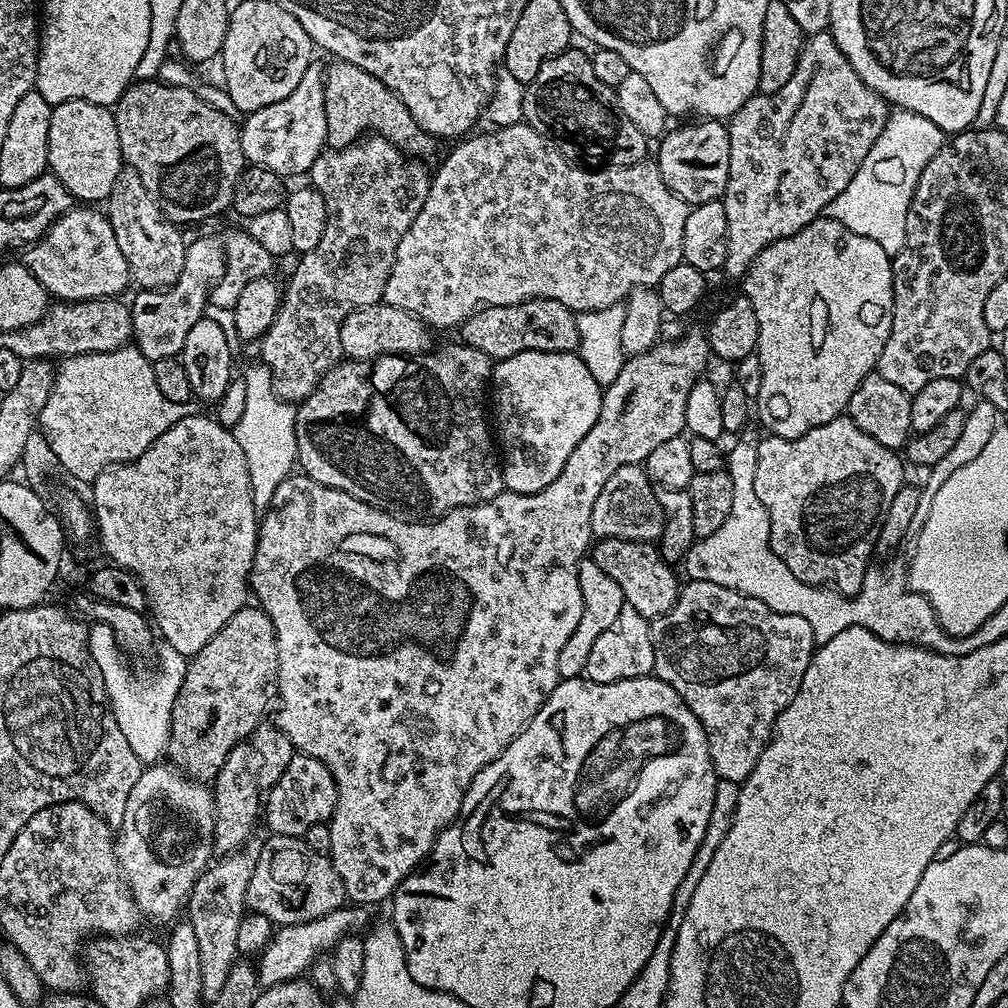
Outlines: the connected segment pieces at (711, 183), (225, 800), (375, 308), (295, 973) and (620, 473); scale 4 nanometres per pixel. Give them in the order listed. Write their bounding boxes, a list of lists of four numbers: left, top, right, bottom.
[[658,118,730,206],[212,743,262,854],[340,302,433,362],[255,906,369,989],[593,464,663,542]]

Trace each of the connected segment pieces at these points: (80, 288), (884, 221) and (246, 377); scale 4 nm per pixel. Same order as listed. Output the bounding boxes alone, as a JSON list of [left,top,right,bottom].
[[27,206,130,302],[827,110,946,256],[234,362,298,510]]

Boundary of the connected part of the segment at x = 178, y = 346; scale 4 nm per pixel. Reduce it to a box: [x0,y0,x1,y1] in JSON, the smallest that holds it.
[130,235,225,361]

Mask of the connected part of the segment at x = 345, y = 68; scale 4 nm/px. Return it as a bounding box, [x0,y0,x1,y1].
[324,60,433,158]

